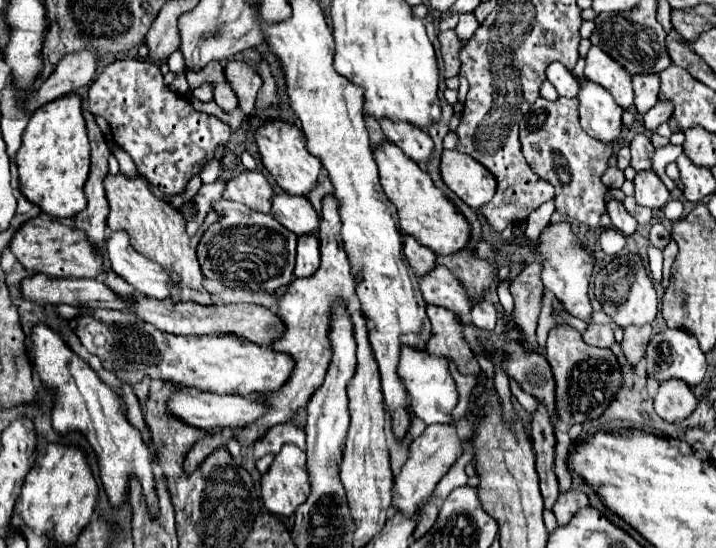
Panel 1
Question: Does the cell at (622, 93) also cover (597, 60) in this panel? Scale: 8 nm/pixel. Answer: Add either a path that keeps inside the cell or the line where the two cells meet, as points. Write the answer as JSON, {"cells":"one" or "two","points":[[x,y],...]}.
{"cells":"one","points":[[618,76]]}

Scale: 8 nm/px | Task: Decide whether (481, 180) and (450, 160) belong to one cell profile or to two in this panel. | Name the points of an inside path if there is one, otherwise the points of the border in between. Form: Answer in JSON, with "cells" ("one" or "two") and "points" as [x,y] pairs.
{"cells":"one","points":[[465,177]]}

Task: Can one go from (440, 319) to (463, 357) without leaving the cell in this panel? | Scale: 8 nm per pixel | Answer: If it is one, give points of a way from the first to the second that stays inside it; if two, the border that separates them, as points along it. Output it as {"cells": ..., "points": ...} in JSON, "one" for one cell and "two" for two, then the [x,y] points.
{"cells":"one","points":[[454,336]]}

